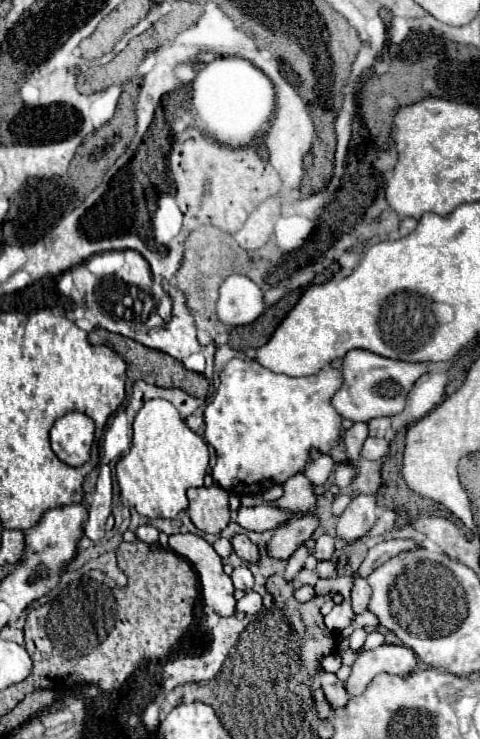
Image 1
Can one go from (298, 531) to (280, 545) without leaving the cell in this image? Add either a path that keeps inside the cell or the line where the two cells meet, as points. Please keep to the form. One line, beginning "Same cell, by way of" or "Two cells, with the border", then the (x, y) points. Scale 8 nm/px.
Same cell, by way of (291, 541)

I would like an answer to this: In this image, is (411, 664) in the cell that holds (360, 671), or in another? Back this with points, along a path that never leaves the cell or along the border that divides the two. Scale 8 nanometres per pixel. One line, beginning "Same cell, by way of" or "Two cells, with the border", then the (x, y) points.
Same cell, by way of (383, 656)

